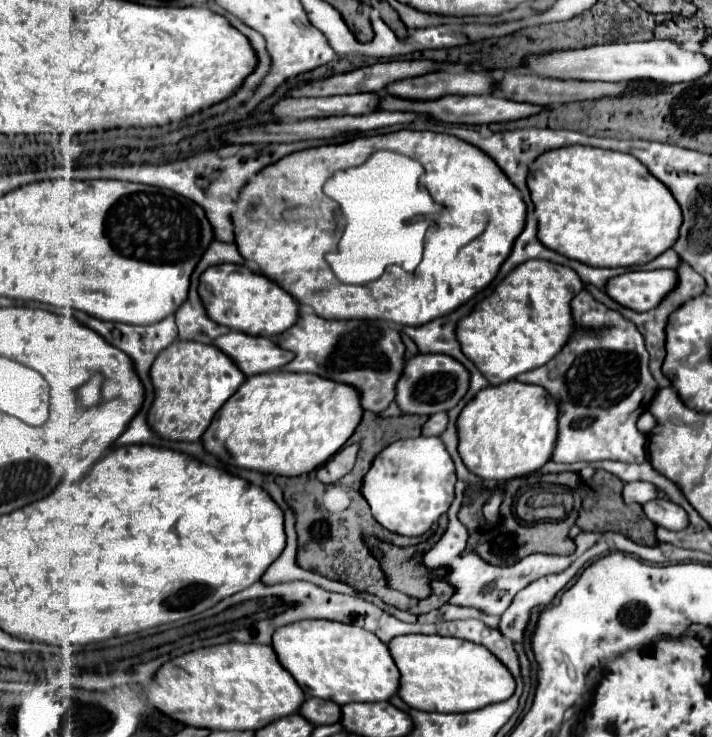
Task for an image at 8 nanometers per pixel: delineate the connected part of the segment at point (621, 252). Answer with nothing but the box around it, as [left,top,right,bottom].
[527,146,681,268]

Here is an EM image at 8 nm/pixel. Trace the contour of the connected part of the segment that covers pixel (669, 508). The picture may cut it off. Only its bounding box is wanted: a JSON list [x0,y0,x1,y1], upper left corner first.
[643,500,689,530]

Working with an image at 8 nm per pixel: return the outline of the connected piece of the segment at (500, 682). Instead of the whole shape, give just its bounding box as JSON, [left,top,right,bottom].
[389,634,515,712]

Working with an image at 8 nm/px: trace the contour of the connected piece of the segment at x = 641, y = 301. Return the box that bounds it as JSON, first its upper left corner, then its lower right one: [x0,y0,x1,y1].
[607,270,673,312]

